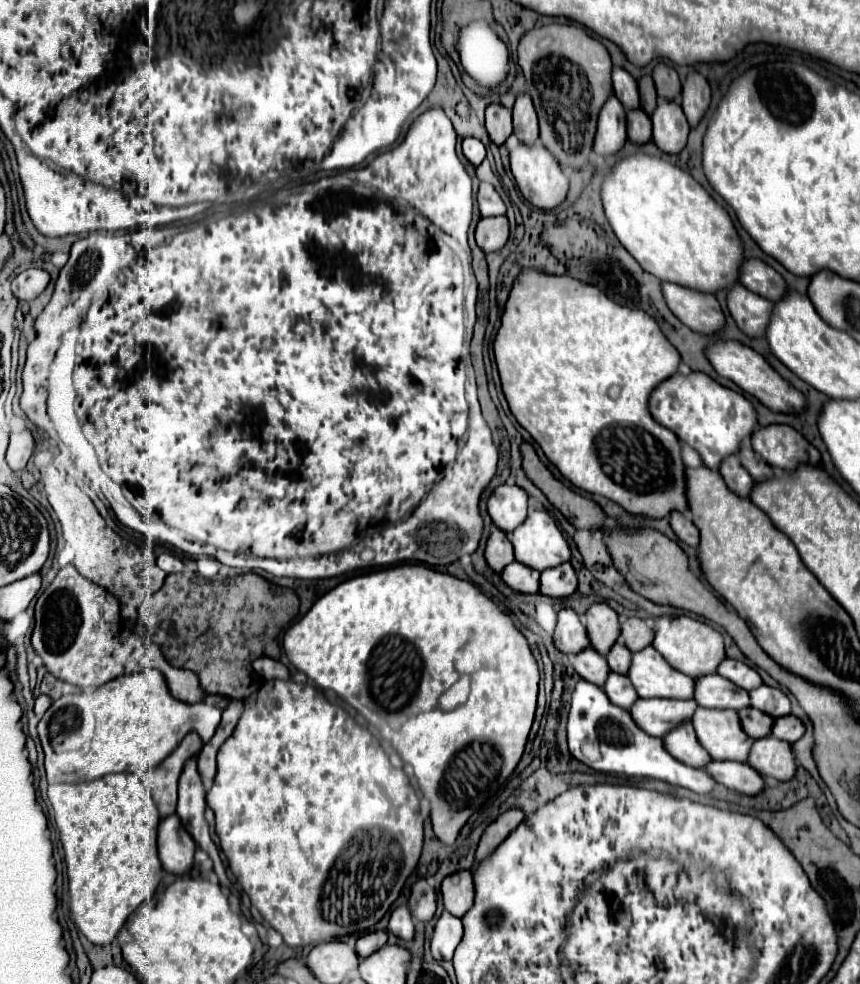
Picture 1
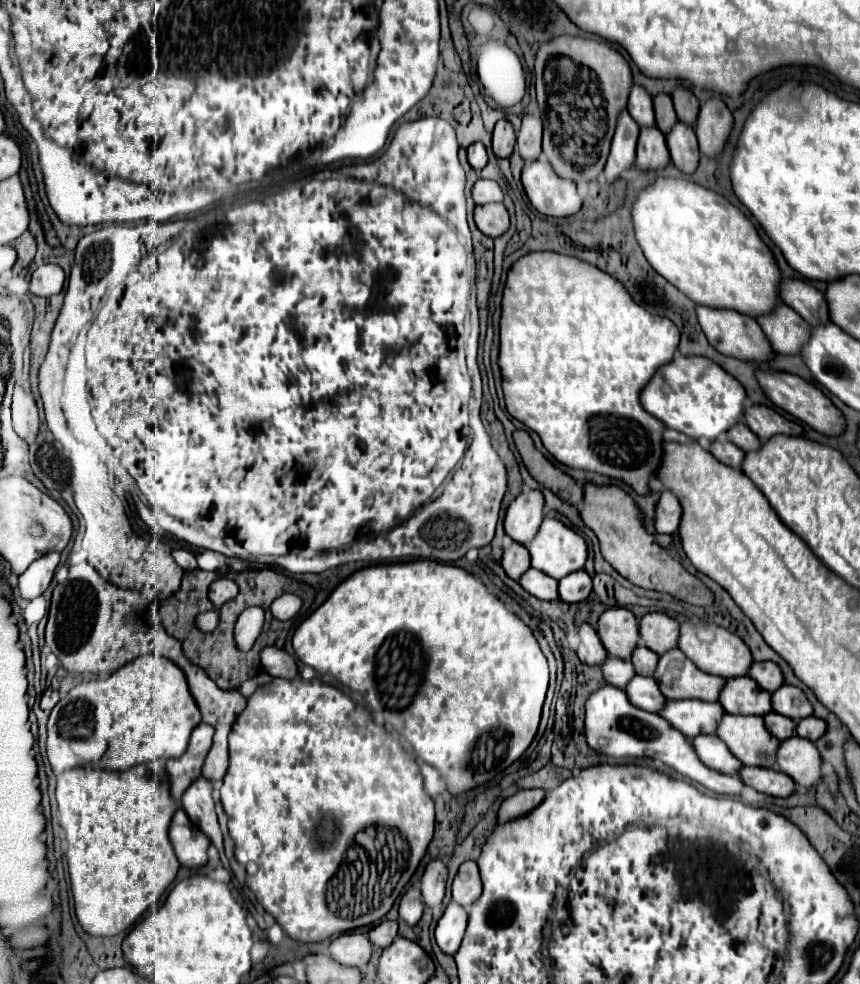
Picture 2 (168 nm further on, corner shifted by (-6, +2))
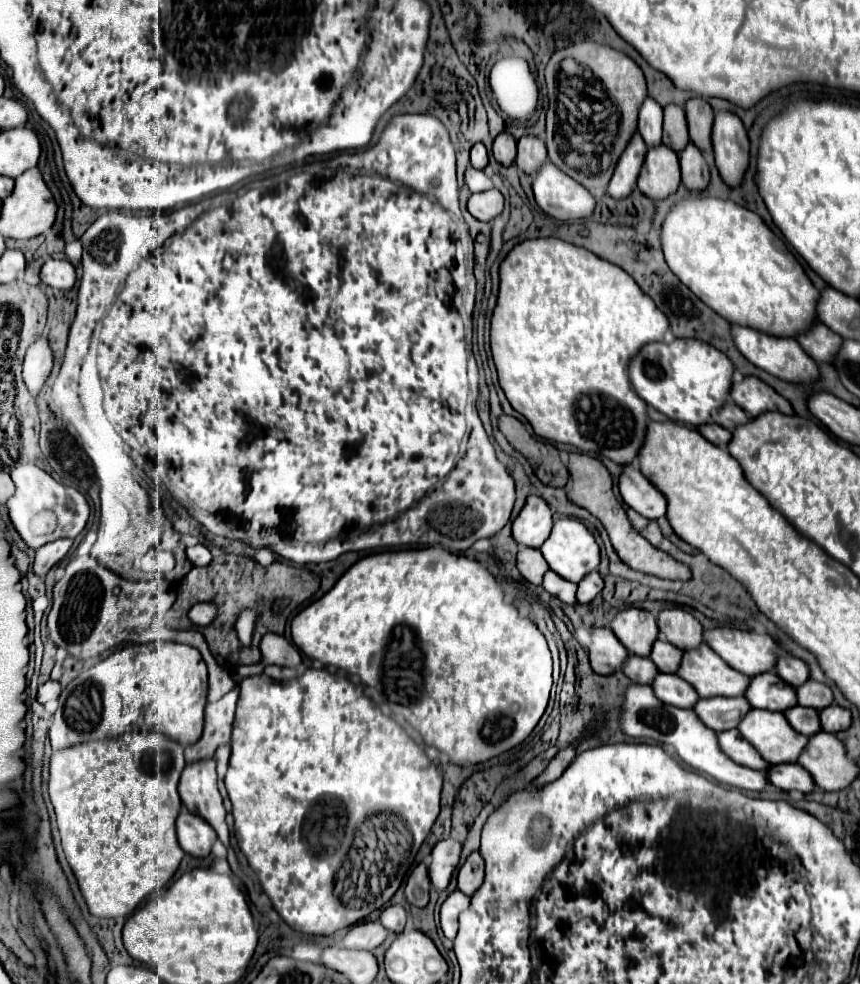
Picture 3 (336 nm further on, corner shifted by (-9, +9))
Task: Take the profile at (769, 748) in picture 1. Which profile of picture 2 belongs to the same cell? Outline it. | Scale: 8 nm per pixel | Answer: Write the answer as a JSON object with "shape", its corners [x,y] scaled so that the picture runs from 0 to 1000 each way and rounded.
{"shape":[[[921,748],[907,754],[902,774],[912,787],[933,799],[944,799],[953,793],[953,766],[947,754]]]}

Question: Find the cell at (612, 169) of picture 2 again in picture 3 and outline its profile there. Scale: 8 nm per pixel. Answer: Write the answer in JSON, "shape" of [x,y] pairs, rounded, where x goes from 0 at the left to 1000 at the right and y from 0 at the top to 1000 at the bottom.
{"shape":[[[738,135],[734,145],[729,147],[729,153],[724,155],[724,162],[720,162],[715,170],[715,178],[706,190],[706,196],[713,202],[727,202],[734,198],[734,194],[738,192],[745,168],[750,164],[750,158],[752,158],[752,147],[745,141],[745,137]]]}

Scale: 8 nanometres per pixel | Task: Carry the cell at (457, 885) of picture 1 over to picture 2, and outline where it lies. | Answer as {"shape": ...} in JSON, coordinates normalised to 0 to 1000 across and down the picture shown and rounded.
{"shape":[[[540,876],[526,896],[526,915],[544,923],[560,909],[560,896],[553,876]]]}

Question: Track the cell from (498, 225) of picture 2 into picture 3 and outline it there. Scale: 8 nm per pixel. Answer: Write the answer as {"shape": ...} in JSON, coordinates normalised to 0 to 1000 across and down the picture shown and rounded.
{"shape":[[[578,192],[550,196],[545,200],[543,214],[557,225],[573,225],[585,214],[585,198]]]}

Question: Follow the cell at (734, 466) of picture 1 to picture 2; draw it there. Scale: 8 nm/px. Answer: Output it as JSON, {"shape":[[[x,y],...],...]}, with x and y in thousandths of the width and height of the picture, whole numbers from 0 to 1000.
{"shape":[[[837,445],[837,447],[828,449],[826,459],[830,461],[833,467],[837,467],[840,472],[851,474],[851,476],[856,476],[856,478],[863,476],[863,470],[865,470],[865,465],[867,465],[867,461],[865,461],[858,453],[851,453],[851,449],[847,449],[844,445]]]}

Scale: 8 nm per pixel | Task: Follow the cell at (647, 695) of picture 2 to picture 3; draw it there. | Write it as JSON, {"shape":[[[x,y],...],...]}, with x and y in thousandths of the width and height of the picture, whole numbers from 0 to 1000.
{"shape":[[[766,684],[762,688],[762,692],[757,694],[757,698],[762,700],[762,706],[771,714],[778,714],[778,716],[792,718],[792,721],[803,721],[815,710],[810,706],[808,698],[803,694],[797,694],[790,686]]]}

